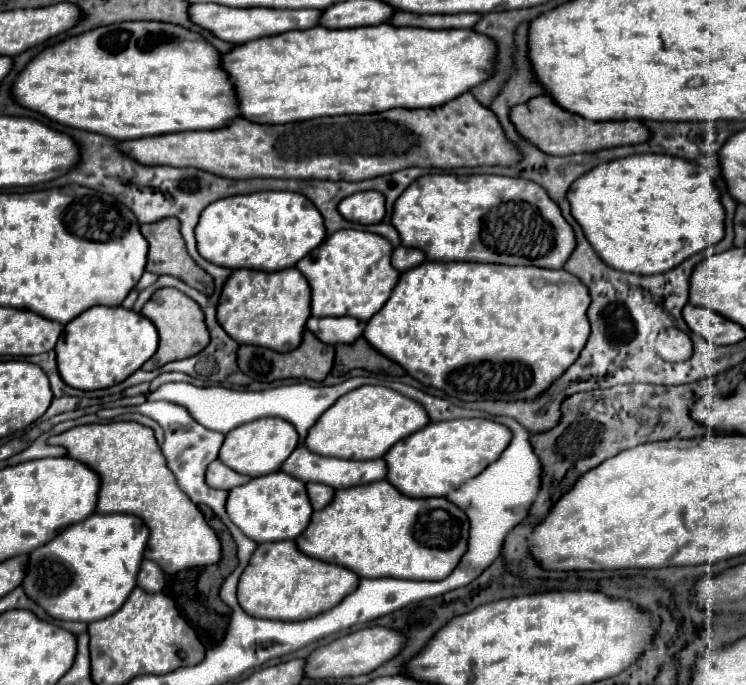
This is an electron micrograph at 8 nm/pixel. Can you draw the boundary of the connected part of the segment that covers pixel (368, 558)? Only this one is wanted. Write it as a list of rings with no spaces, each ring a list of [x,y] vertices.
[[[388,480],[338,490],[328,508],[314,512],[312,524],[296,538],[300,552],[322,562],[340,564],[360,578],[408,578],[408,580],[444,580],[458,566],[468,550],[470,522],[462,508],[446,498],[410,498],[400,494]]]

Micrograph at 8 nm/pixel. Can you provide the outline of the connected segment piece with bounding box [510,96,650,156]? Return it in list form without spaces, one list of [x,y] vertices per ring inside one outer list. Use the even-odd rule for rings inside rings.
[[[536,96],[526,104],[518,104],[510,112],[510,120],[514,122],[516,130],[532,140],[542,152],[552,156],[566,156],[576,152],[598,152],[604,148],[626,146],[626,144],[640,144],[650,138],[650,130],[636,120],[624,122],[594,122],[586,120],[574,112],[560,108],[550,96]]]

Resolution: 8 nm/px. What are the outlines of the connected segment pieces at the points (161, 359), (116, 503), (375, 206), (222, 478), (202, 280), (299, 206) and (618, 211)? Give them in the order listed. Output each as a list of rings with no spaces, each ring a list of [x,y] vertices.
[[[160,288],[160,290],[156,290],[152,294],[152,298],[144,304],[142,314],[148,320],[152,320],[152,324],[158,330],[158,336],[160,336],[156,356],[152,356],[142,366],[144,370],[154,370],[154,368],[164,366],[166,362],[194,356],[200,350],[204,350],[206,344],[210,342],[210,336],[208,336],[208,330],[206,330],[206,324],[204,324],[204,314],[200,310],[200,306],[192,298],[188,298],[184,292],[176,290],[176,288]]]
[[[112,422],[112,424],[86,424],[70,428],[68,432],[62,432],[58,436],[50,436],[48,444],[58,444],[68,450],[68,456],[74,460],[84,462],[90,466],[102,480],[100,494],[98,494],[98,506],[96,512],[100,514],[112,514],[112,512],[124,512],[124,514],[136,514],[140,516],[148,528],[150,528],[150,540],[144,556],[156,564],[162,566],[166,574],[176,574],[186,568],[194,566],[208,566],[216,564],[222,556],[222,546],[214,534],[214,530],[206,524],[202,512],[196,508],[196,504],[180,490],[176,484],[176,478],[172,470],[166,466],[166,458],[154,438],[152,428],[146,428],[138,422]]]
[[[366,190],[366,192],[352,194],[338,204],[338,212],[346,220],[356,222],[356,224],[364,224],[364,226],[378,224],[386,216],[384,196],[376,190]]]
[[[214,460],[214,462],[208,466],[208,472],[206,472],[206,482],[208,482],[208,486],[212,486],[212,488],[222,488],[222,490],[230,490],[230,488],[236,488],[236,486],[248,484],[250,480],[252,480],[250,476],[244,476],[244,474],[234,472],[234,470],[228,468],[226,464],[222,464],[220,460]]]
[[[162,218],[158,222],[152,222],[152,224],[142,224],[140,226],[140,232],[144,234],[146,242],[148,242],[148,264],[146,264],[146,270],[148,272],[154,272],[154,274],[170,274],[170,276],[176,276],[180,280],[184,280],[188,286],[200,290],[202,294],[212,294],[214,292],[214,280],[210,274],[206,274],[186,252],[186,246],[184,246],[184,240],[182,240],[182,234],[180,234],[180,222],[176,218]]]
[[[264,190],[264,192],[220,198],[200,214],[200,222],[196,226],[196,246],[200,256],[216,266],[224,266],[230,270],[252,268],[264,272],[278,272],[296,266],[296,262],[302,260],[308,252],[312,252],[316,246],[320,246],[324,238],[326,238],[324,218],[320,216],[318,208],[300,192]]]
[[[636,154],[600,164],[568,190],[574,220],[612,268],[662,274],[724,238],[724,208],[706,166],[662,154]]]

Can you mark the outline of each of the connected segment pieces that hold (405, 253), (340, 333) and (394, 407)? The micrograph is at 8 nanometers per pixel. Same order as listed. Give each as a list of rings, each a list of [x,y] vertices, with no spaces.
[[[398,246],[394,252],[392,252],[392,266],[398,270],[398,272],[406,272],[410,268],[416,268],[418,264],[424,262],[424,252],[416,250],[416,248],[406,248],[406,246]]]
[[[308,318],[306,328],[324,344],[352,344],[356,338],[362,336],[364,330],[362,320],[354,318]]]
[[[360,386],[348,396],[336,400],[336,404],[320,416],[320,424],[306,436],[308,448],[322,456],[340,456],[354,460],[382,458],[398,440],[422,430],[430,422],[424,408],[386,386]]]

